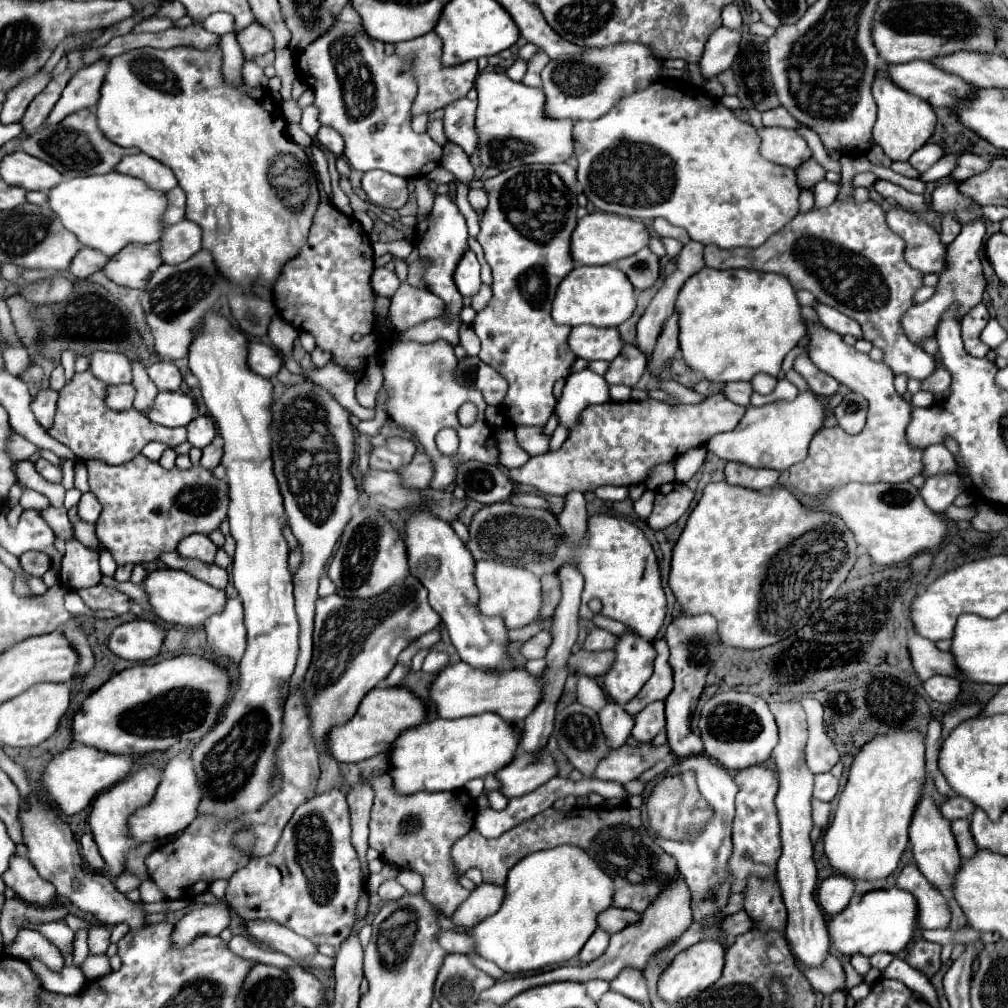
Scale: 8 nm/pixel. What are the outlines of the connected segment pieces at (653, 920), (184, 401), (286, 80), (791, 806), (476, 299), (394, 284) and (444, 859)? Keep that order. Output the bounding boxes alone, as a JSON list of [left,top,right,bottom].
[[480,879,692,1005],[144,391,194,427],[274,49,296,101],[772,703,830,967],[472,285,492,313],[372,267,398,297],[370,775,476,917]]

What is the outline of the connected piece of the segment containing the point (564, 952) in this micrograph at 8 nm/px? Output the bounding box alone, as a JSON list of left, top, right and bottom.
[470,845,614,973]

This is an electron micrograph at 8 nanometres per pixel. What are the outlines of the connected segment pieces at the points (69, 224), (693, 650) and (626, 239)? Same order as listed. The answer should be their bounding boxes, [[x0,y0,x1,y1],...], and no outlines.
[[48,171,164,257],[664,613,724,759],[572,211,650,265]]

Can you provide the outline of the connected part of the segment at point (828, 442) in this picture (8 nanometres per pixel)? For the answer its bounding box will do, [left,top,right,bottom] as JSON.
[790,321,922,497]

